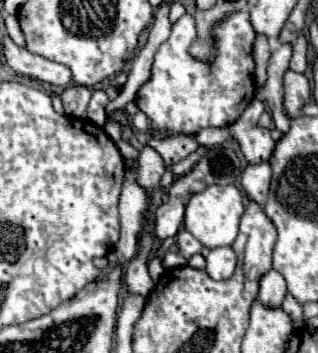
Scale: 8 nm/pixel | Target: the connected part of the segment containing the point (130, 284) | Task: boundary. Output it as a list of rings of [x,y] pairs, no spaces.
[[[153,236],[141,238],[139,254],[127,264],[127,270],[125,270],[123,280],[127,284],[127,294],[135,294],[135,296],[143,296],[143,298],[147,298],[151,294],[153,282],[147,272],[147,260],[149,260],[151,250],[153,250]]]

